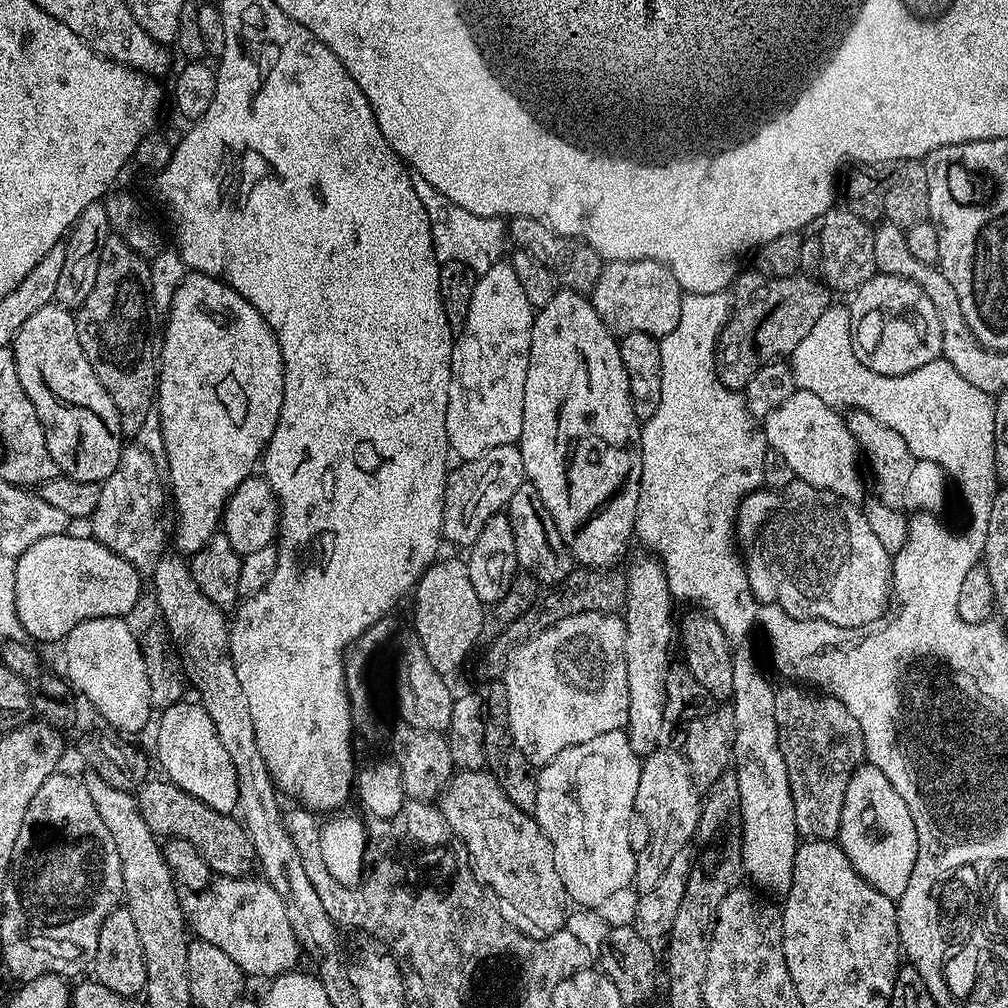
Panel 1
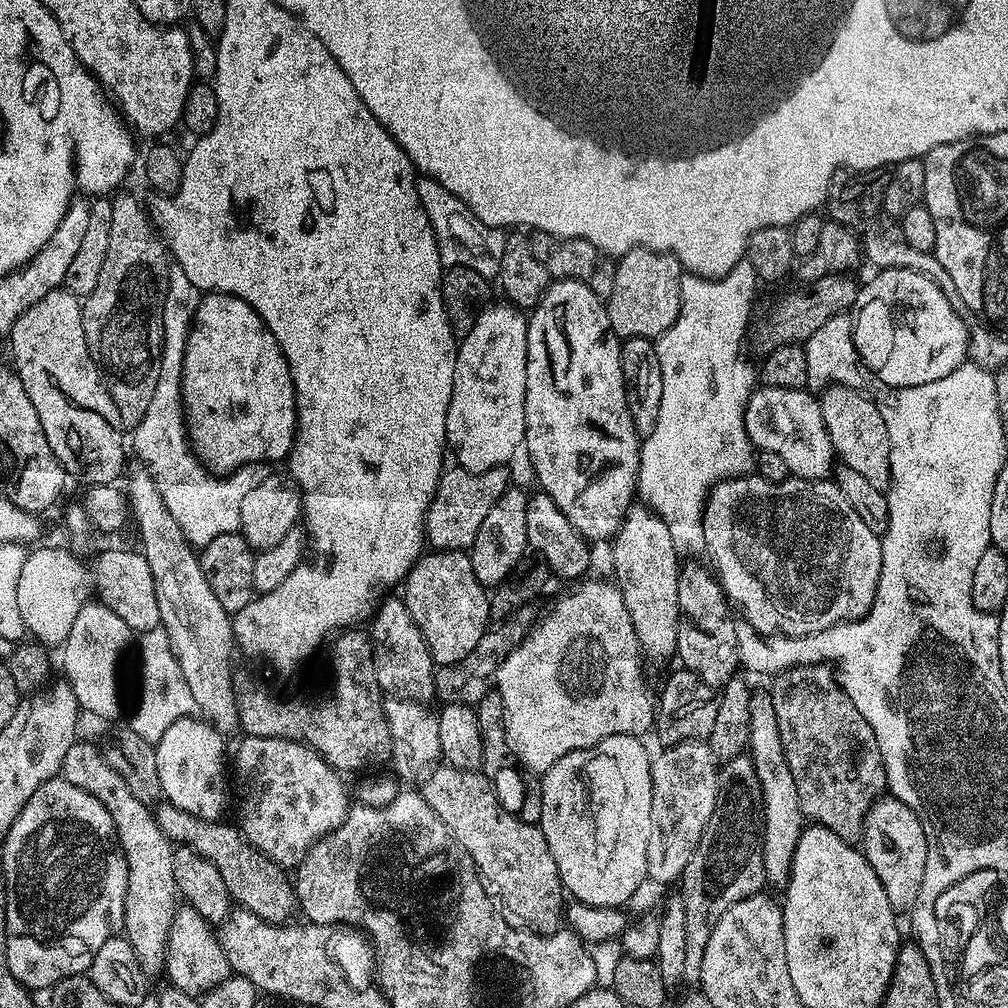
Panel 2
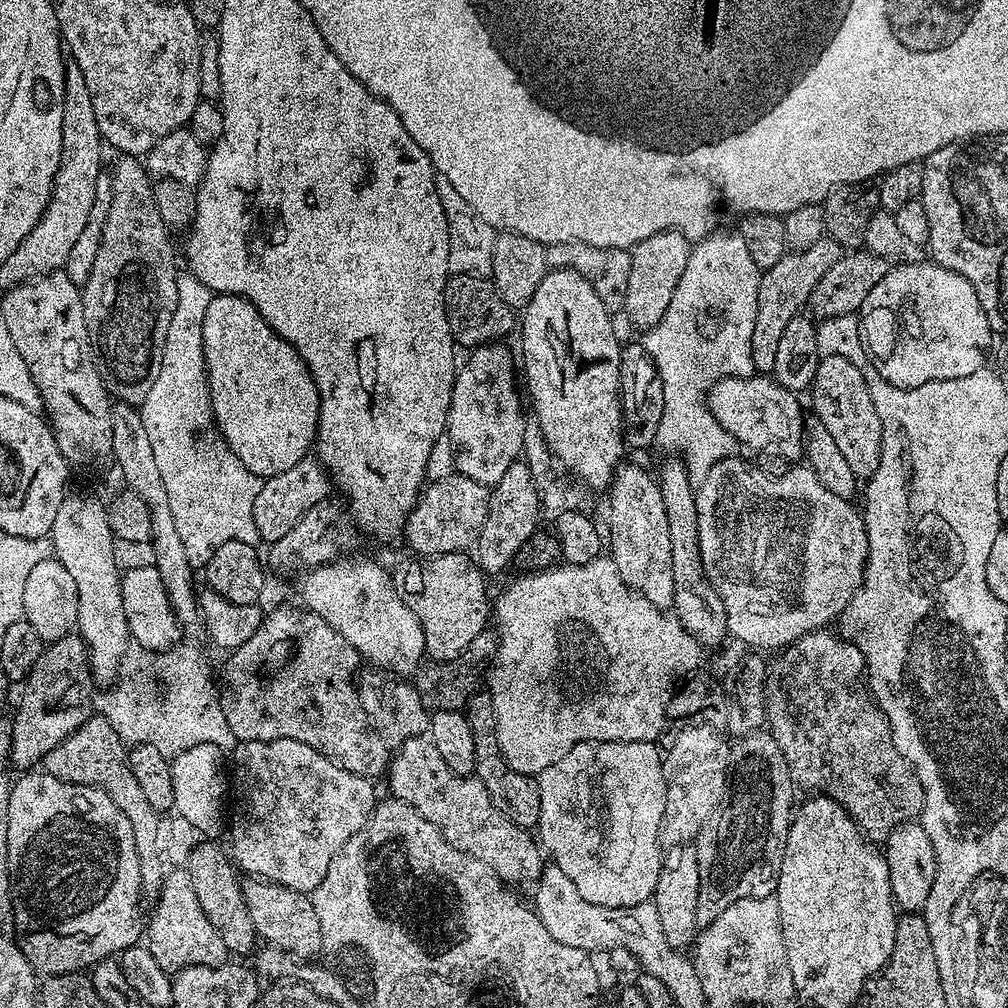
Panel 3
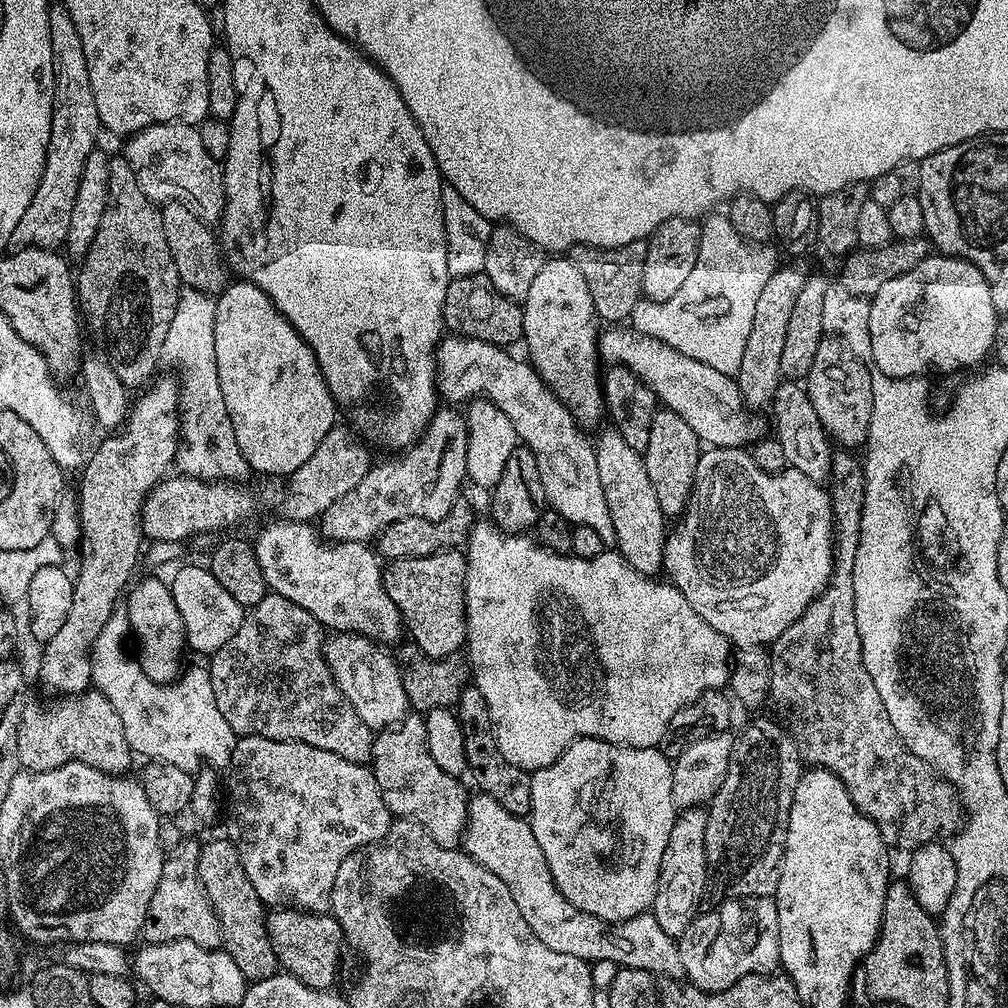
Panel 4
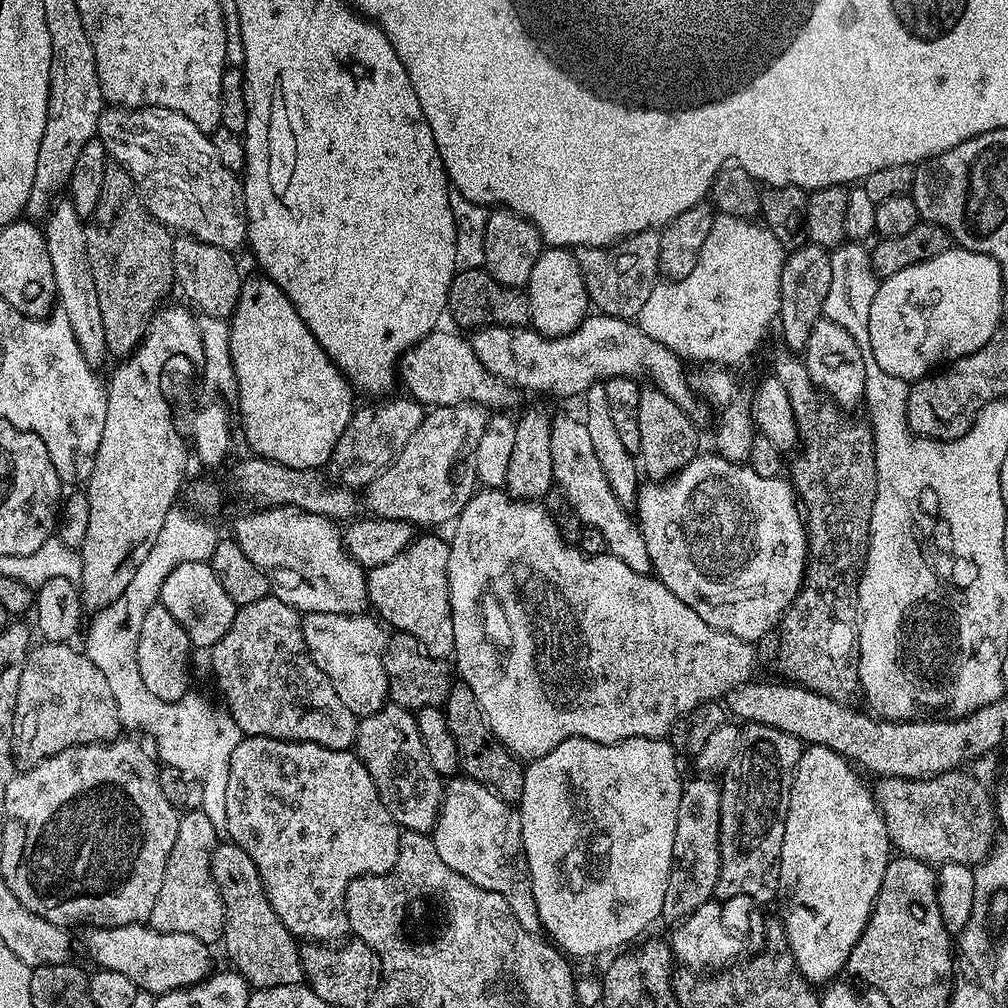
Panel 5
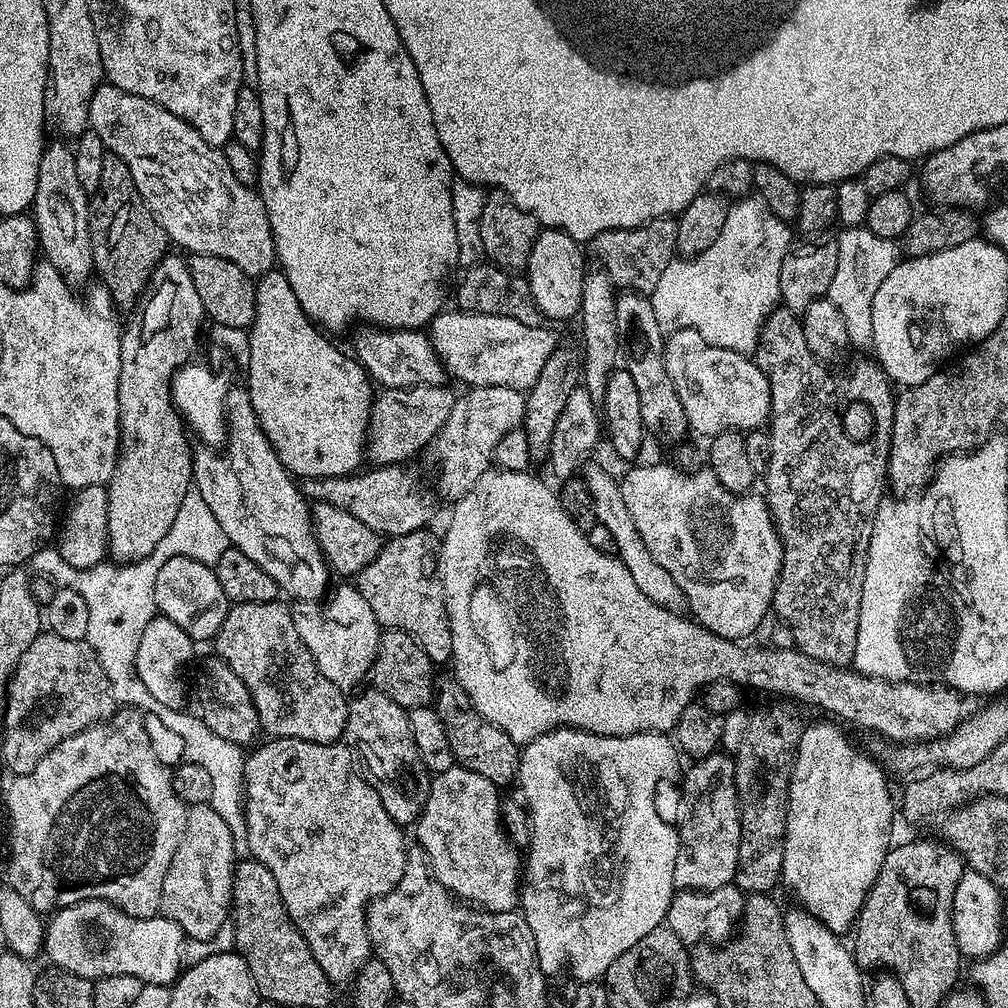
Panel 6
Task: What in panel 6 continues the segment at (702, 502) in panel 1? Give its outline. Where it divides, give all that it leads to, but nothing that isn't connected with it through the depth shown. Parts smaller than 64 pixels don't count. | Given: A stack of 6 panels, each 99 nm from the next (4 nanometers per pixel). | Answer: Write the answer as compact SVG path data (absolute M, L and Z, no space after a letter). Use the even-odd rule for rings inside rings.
M749 194L737 199L710 247L691 258L673 258L662 270L662 279L650 294L662 332L689 328L714 346L755 353L764 319L781 303L782 258L793 243L791 231L760 196Z

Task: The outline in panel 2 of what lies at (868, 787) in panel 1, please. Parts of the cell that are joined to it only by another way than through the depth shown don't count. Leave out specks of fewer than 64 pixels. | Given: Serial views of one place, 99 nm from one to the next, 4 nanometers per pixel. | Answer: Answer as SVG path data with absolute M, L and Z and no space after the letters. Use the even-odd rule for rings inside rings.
M887 795L881 800L873 799L868 805L862 829L862 851L874 874L883 880L890 906L897 914L904 914L916 903L922 870L926 870L926 834L922 822L918 822L907 802L895 795Z

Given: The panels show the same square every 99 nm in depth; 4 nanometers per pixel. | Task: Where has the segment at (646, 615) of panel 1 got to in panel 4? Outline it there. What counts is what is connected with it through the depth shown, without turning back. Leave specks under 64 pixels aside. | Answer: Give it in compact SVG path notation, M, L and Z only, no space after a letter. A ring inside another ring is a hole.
M611 426L600 437L595 437L594 447L598 462L598 478L602 481L602 494L606 494L606 506L610 508L610 518L614 522L616 535L615 551L634 570L643 576L655 577L664 566L664 542L666 539L666 517L659 509L657 495L650 486L643 455L633 450L622 439L622 434Z

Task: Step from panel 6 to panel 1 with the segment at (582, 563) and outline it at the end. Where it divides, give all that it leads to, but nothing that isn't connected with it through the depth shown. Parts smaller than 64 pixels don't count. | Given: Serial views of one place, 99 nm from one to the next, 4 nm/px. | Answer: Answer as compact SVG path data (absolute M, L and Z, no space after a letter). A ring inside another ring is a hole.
M580 612L576 616L566 616L556 621L554 624L549 624L543 632L539 632L537 636L533 636L523 644L521 648L517 648L508 658L508 666L503 669L502 682L506 686L506 698L508 699L508 729L512 732L514 742L518 746L518 750L522 750L522 754L526 754L528 763L533 766L543 766L553 760L558 754L562 754L562 750L566 750L570 746L578 746L582 742L590 742L590 738L598 738L598 734L610 734L611 732L619 732L627 729L628 715L630 714L630 686L626 678L626 658L624 657L624 622L619 615L609 614L607 612Z

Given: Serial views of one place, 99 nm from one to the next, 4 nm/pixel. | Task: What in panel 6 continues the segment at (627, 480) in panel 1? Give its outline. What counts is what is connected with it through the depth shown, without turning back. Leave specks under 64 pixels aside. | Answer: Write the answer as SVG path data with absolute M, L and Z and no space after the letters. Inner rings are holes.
M544 228L537 231L532 257L526 269L530 294L545 317L552 320L568 320L580 311L582 300L582 282L586 265L581 241L570 238L560 228Z

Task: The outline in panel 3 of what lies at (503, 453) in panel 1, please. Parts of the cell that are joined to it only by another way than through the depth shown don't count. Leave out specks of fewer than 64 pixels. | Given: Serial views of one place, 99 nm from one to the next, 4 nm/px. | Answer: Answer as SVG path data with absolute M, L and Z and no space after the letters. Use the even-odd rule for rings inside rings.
M459 474L451 475L434 481L432 485L429 483L421 491L420 499L412 507L412 512L404 524L402 540L416 551L413 553L417 557L465 551L479 536L482 522L486 522L486 510L490 506L489 485L474 482L474 478Z

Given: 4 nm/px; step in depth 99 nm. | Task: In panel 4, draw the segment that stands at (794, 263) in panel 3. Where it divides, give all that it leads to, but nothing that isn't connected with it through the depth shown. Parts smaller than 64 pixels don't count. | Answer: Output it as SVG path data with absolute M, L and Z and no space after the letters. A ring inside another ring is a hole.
M781 263L776 273L762 286L762 294L758 294L758 303L754 306L754 322L750 325L750 338L746 338L746 350L742 350L742 366L734 374L735 387L742 394L745 405L752 410L760 410L763 406L771 405L778 386L782 383L782 350L786 343L786 325L790 323L790 310L794 310L794 301L798 298L799 291L807 282L810 272L800 264Z

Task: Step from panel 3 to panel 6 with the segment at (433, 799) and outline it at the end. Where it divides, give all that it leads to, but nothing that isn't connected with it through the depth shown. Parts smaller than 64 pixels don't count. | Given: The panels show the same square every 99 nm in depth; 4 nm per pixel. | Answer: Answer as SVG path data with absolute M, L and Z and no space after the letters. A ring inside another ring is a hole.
M357 691L348 701L343 739L366 769L367 779L378 798L382 798L382 806L386 806L386 814L401 826L415 825L428 801L432 776L422 758L418 758L418 746L414 746L414 734L410 734L406 709L384 692L364 691Z

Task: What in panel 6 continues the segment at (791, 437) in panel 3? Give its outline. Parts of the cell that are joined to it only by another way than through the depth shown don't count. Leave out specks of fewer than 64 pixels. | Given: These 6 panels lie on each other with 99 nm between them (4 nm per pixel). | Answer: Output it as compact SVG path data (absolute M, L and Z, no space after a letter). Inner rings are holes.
M463 310L448 311L441 311L432 320L432 349L439 356L447 375L457 376L464 386L510 386L521 390L532 388L534 382L538 382L538 374L542 374L542 366L546 366L546 358L550 358L558 346L555 334L547 326L535 328L522 326L522 322L514 322L514 318Z

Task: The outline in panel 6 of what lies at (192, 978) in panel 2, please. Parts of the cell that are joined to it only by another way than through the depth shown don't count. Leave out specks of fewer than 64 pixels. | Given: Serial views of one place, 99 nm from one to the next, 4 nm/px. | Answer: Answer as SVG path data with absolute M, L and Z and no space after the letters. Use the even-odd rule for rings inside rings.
M193 804L186 814L186 830L170 870L162 882L160 912L170 922L182 926L188 940L209 940L222 926L229 923L232 912L232 883L238 857L234 850L234 838L226 818L221 818L211 804Z

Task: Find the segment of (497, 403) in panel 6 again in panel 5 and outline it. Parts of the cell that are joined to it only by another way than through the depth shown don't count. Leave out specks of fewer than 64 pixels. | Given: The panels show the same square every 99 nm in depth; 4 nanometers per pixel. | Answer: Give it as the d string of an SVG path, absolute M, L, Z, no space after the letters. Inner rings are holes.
M479 404L432 408L414 430L414 438L396 455L396 461L368 484L369 513L381 520L404 520L413 526L451 525L477 491L478 442L489 419L489 409Z

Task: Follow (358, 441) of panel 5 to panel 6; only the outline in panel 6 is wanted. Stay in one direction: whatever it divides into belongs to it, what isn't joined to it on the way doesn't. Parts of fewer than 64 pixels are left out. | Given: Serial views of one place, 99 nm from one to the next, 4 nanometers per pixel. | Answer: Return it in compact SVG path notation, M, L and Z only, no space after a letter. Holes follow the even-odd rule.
M423 384L413 388L386 388L373 399L368 419L366 456L376 466L404 464L411 456L423 453L445 425L456 401L447 385Z

